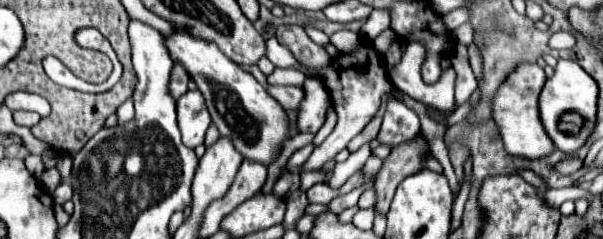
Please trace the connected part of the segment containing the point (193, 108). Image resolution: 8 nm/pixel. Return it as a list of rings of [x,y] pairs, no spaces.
[[[198,90],[186,92],[178,98],[178,126],[186,146],[196,148],[198,144],[204,144],[204,134],[210,126],[210,114]]]

